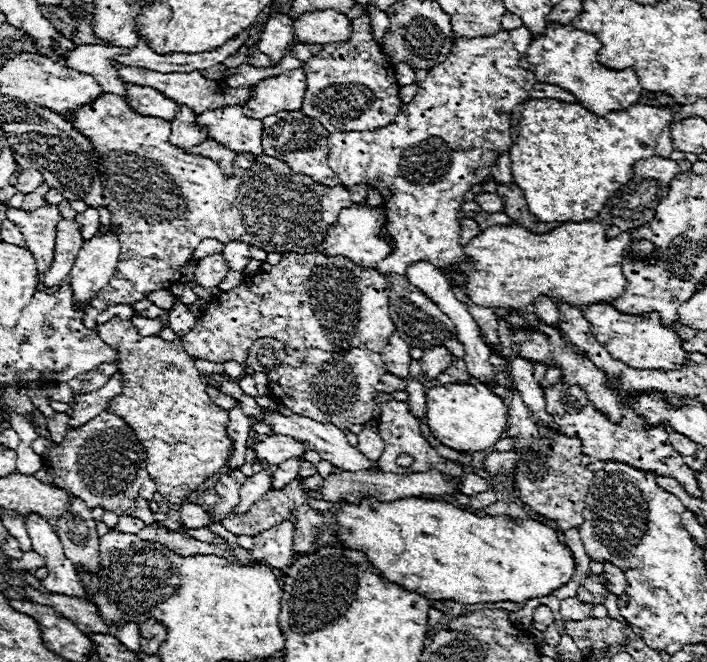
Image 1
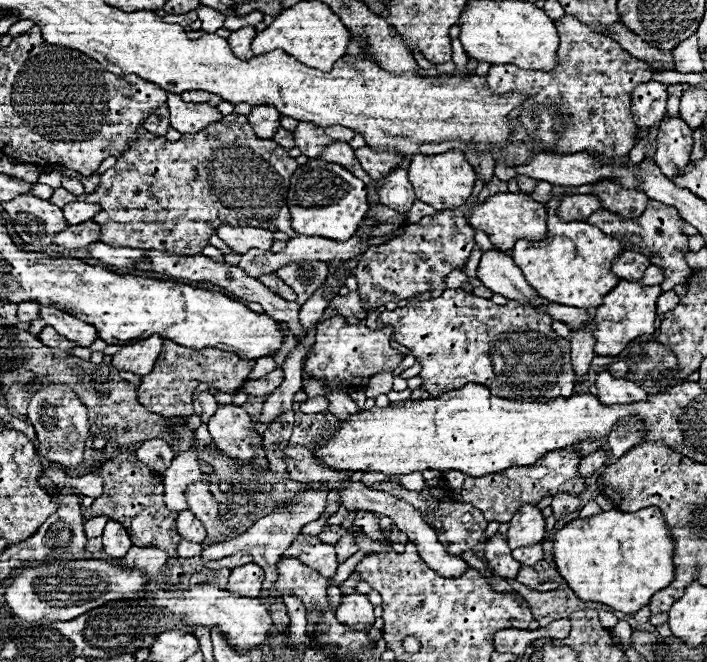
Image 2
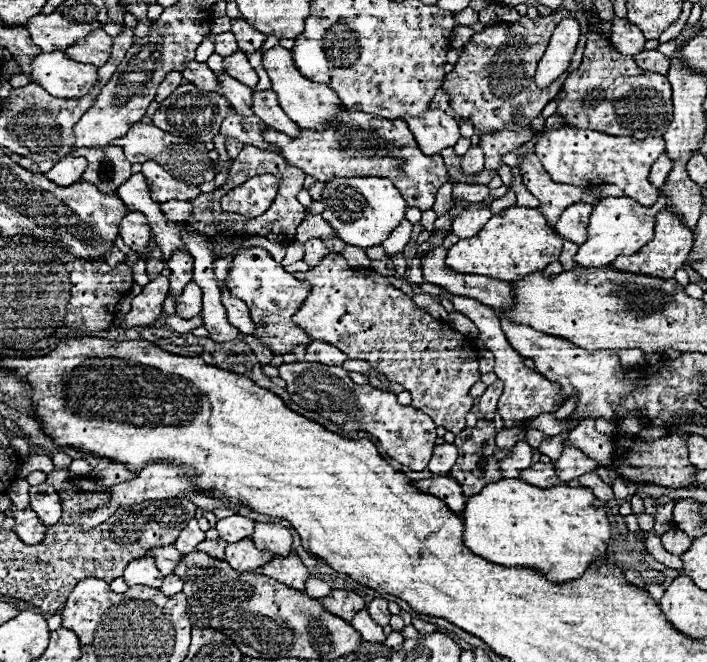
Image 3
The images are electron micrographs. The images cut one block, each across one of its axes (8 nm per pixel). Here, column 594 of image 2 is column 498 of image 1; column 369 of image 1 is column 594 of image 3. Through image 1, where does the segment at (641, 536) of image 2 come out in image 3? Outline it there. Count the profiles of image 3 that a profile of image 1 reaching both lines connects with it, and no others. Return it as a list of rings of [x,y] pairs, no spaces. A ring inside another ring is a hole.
[[[502,478],[498,482],[486,484],[476,496],[466,500],[462,512],[464,520],[464,544],[478,556],[502,564],[506,568],[524,566],[542,570],[552,582],[568,582],[580,578],[594,558],[604,556],[610,540],[610,522],[604,510],[604,504],[594,498],[592,490],[570,488],[570,486],[552,486],[538,488],[520,478]]]

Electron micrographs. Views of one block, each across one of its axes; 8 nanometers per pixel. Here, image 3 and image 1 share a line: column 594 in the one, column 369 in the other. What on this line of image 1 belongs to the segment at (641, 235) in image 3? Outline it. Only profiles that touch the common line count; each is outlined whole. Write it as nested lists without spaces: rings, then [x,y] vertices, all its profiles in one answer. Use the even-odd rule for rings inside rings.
[[[354,204],[350,208],[344,208],[338,214],[338,222],[328,228],[326,242],[324,242],[324,254],[326,256],[346,256],[358,266],[376,268],[382,258],[386,258],[392,252],[392,246],[386,238],[380,238],[380,230],[386,224],[384,208],[368,206],[368,204]]]

